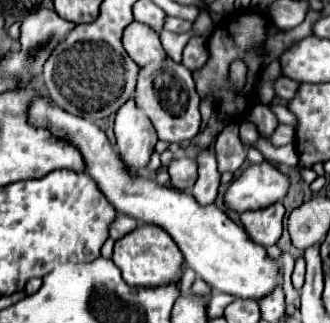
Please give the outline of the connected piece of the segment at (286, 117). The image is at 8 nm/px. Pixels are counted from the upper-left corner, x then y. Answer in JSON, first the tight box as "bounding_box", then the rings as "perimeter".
{"bounding_box":[269,104,297,129],"perimeter":[[[270,104],[269,108],[276,115],[279,122],[292,126],[296,129],[297,120],[294,114],[292,114],[286,106],[281,106],[282,104]]]}

